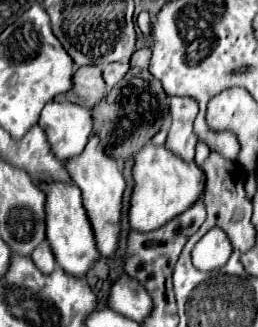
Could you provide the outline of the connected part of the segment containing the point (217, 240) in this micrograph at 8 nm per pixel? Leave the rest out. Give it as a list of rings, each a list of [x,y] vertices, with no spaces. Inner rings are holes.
[[[212,227],[196,245],[192,251],[194,267],[200,271],[220,269],[227,263],[232,253],[232,245],[228,235],[220,227]]]

